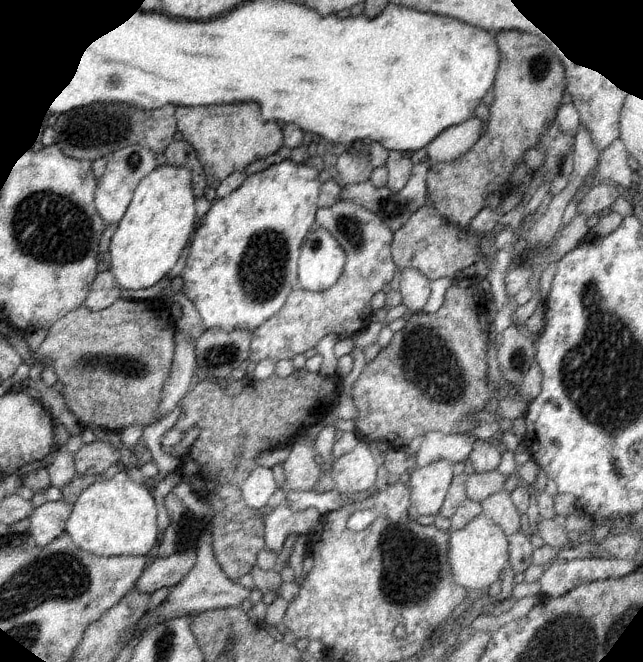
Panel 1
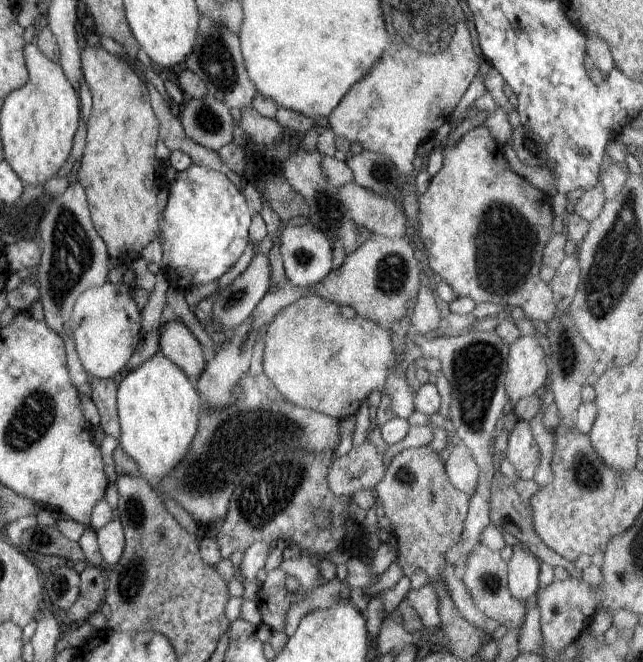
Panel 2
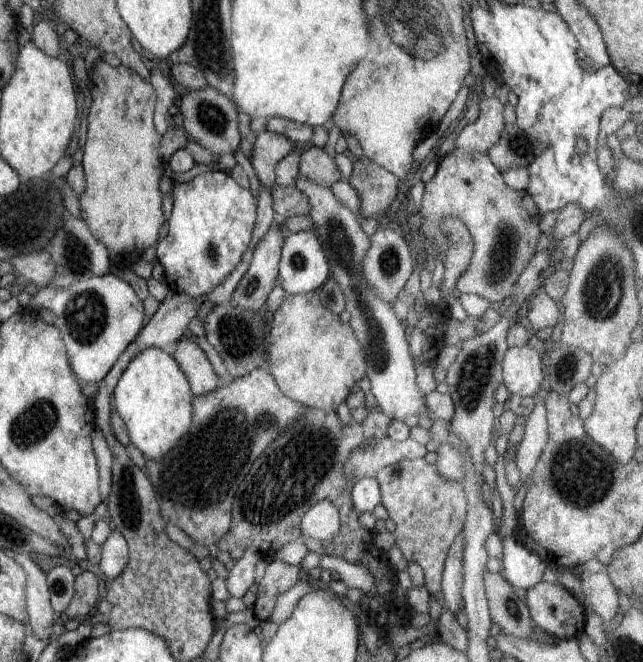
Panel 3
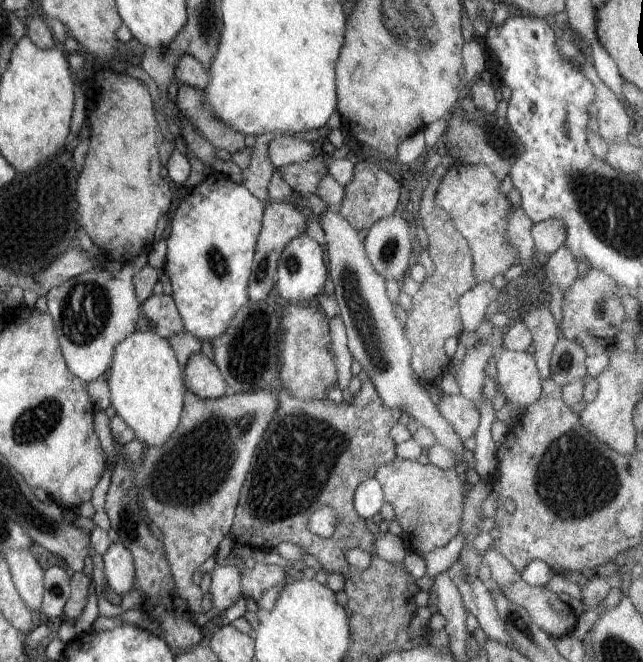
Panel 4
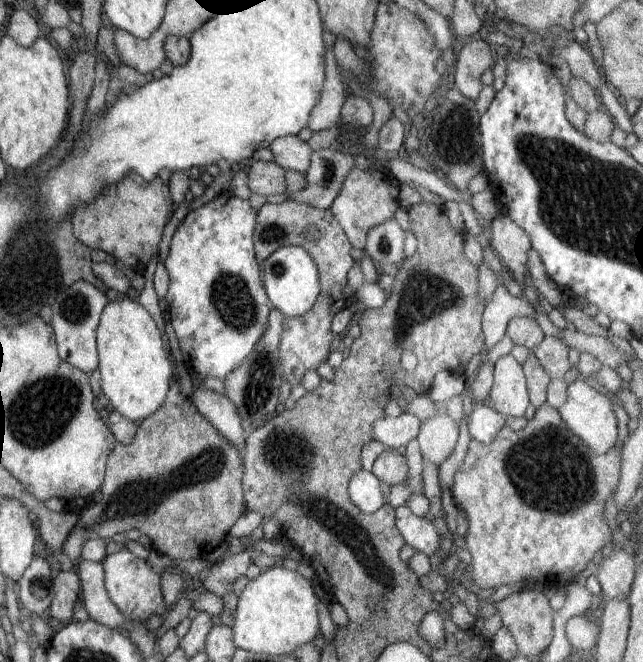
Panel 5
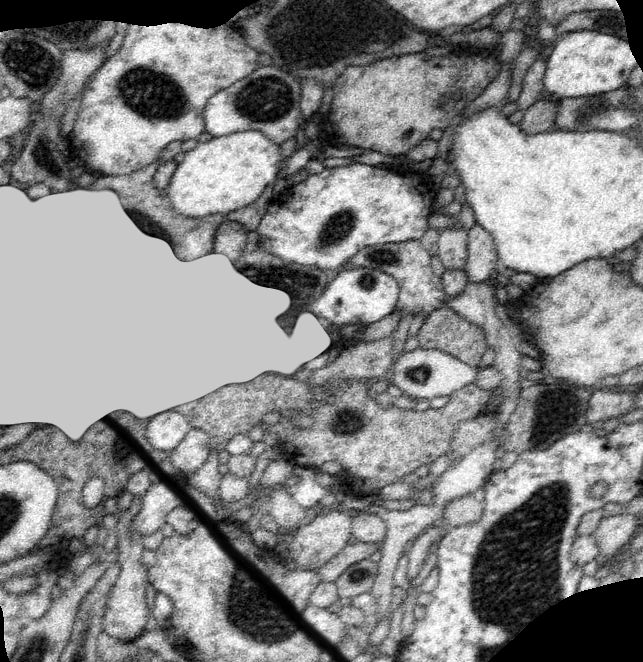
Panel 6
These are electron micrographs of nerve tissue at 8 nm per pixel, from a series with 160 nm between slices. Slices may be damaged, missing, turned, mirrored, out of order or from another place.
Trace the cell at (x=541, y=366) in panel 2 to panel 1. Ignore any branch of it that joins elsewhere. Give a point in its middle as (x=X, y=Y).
(x=428, y=486)

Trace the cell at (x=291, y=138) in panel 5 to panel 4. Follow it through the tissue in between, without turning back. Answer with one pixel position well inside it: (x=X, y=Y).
(x=282, y=150)

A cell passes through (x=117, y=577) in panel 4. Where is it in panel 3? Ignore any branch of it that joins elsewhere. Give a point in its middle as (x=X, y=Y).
(x=114, y=552)

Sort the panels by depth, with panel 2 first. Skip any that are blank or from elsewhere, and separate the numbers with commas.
2, 3, 4, 6, 5, 1

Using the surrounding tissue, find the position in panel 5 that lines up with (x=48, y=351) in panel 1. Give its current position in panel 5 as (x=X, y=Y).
(x=113, y=509)

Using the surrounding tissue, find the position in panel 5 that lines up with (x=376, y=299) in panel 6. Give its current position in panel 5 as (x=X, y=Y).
(x=305, y=264)

